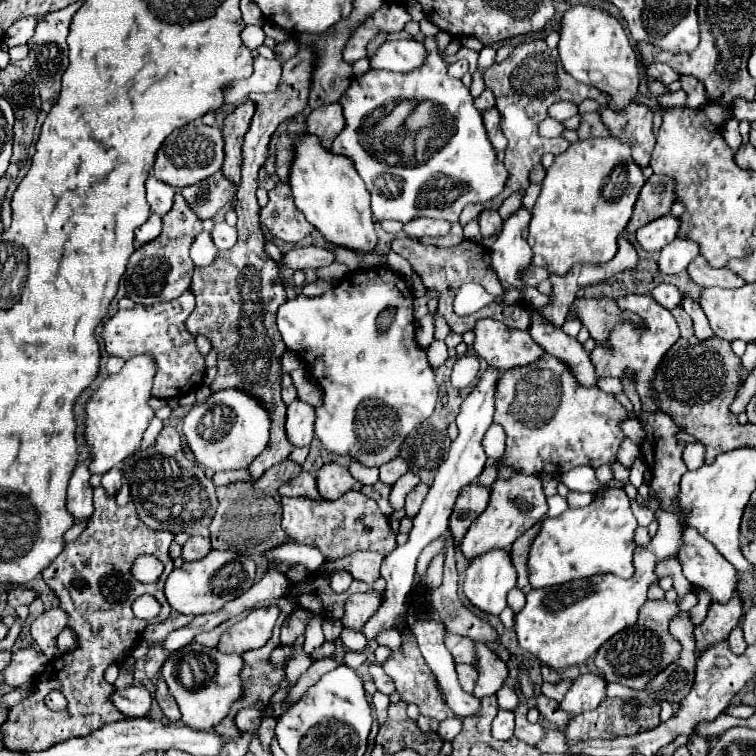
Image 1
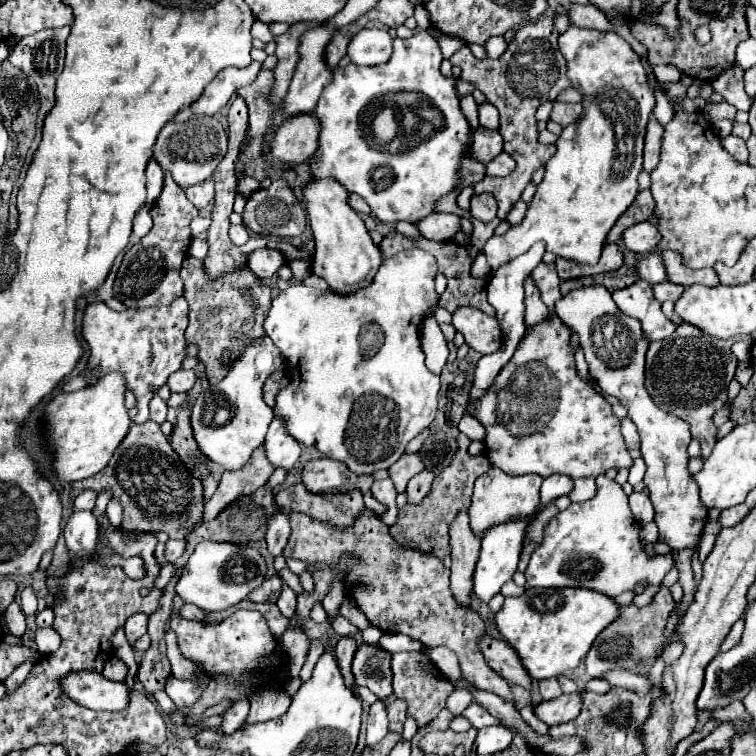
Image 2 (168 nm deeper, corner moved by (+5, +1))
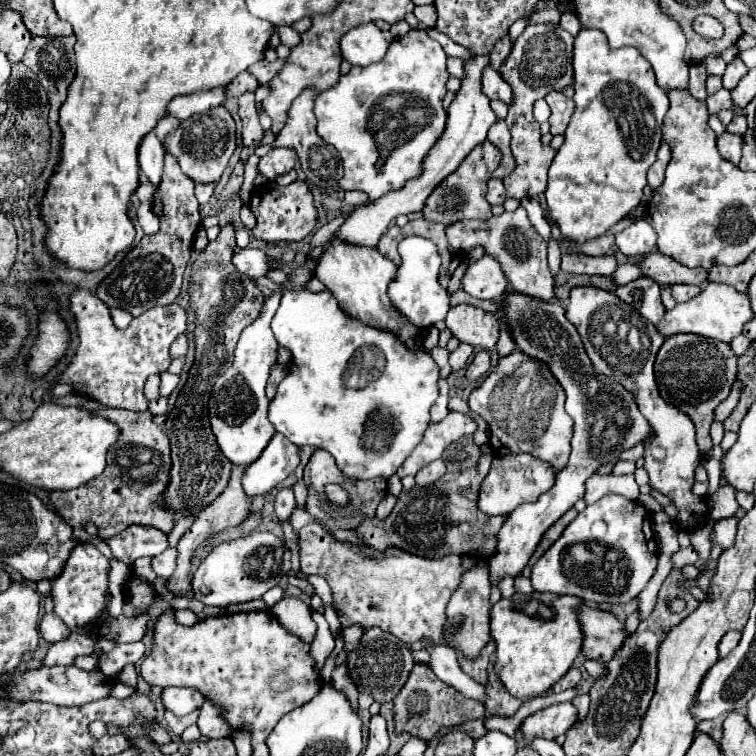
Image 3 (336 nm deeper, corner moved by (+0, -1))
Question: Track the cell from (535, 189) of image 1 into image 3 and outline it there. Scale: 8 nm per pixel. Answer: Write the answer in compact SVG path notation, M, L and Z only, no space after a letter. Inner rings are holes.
M522 206L514 212L492 216L490 220L456 222L446 228L446 236L450 246L454 246L454 250L470 250L474 246L482 246L486 254L490 254L494 260L500 262L500 268L506 274L510 288L522 290L526 294L534 294L536 298L542 300L554 298L554 276L550 274L546 262L546 242L536 232Z

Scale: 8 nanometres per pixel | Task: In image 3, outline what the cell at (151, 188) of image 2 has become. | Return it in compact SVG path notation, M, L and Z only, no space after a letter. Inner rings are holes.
M150 132L142 138L138 146L138 164L154 186L158 186L158 178L162 176L162 162L164 162L164 146L156 138L156 134Z

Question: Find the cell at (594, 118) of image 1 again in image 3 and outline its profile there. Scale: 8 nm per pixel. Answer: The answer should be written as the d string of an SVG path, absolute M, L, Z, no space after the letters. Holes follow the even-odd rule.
M550 92L546 96L546 102L552 110L550 114L550 134L556 136L556 134L564 134L570 118L572 118L572 112L574 112L574 100L572 98L566 98L562 92Z

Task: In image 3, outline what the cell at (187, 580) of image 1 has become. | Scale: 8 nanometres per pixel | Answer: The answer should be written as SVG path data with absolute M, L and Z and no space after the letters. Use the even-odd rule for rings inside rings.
M254 532L238 540L224 542L212 550L212 554L202 560L194 574L194 596L206 606L226 608L230 604L250 602L262 598L262 594L278 586L280 578L290 570L290 550L284 540L270 532Z

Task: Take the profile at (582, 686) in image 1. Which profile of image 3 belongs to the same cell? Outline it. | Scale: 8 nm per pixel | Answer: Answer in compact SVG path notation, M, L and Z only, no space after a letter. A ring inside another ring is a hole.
M572 702L552 704L532 716L524 718L520 730L528 740L532 740L532 738L554 740L560 734L564 734L568 728L572 728L576 718L578 718L578 712L574 710Z

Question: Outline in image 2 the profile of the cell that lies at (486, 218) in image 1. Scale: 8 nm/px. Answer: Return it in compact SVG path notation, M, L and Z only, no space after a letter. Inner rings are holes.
M489 194L471 198L471 216L481 222L491 222L497 216L497 202Z

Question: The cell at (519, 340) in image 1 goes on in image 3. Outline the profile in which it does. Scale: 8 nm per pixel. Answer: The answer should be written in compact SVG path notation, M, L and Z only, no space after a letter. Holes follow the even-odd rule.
M470 304L452 306L444 322L454 338L474 346L476 350L492 350L500 336L498 316Z

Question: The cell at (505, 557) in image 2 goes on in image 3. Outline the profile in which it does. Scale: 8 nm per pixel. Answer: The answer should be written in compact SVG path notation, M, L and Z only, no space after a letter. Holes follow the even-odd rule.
M506 290L498 300L498 312L504 324L514 338L514 344L520 352L548 364L554 378L566 392L566 412L574 420L574 436L572 436L572 454L568 464L556 474L554 486L544 492L536 502L520 504L504 522L498 532L498 548L496 554L490 558L490 580L492 580L492 594L490 604L496 604L502 596L496 588L498 578L502 576L518 576L522 568L528 564L530 556L534 554L536 544L540 542L542 534L564 514L568 512L576 500L584 496L584 482L604 464L616 460L624 450L634 448L636 444L644 444L652 428L646 418L640 414L634 396L614 378L596 374L592 362L584 350L580 334L572 326L572 322L564 314L564 306L554 298L550 302L516 292Z

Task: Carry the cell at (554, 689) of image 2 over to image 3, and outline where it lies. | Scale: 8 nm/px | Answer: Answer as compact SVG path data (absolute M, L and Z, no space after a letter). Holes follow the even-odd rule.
M572 666L572 668L560 678L560 682L554 684L554 692L562 692L562 690L568 690L568 688L574 688L574 686L580 682L580 678L582 678L580 668Z

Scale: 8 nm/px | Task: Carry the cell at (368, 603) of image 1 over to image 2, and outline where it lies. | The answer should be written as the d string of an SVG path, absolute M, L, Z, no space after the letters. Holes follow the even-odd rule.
M341 636L337 640L337 646L335 646L335 658L337 658L337 664L339 664L339 670L345 678L345 684L349 688L353 688L353 674L351 674L351 662L353 662L353 656L357 652L357 642L351 638L351 636Z

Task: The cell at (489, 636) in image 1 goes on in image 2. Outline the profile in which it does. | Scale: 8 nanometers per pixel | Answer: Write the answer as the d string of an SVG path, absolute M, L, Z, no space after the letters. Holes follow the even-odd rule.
M481 634L479 640L477 640L477 646L479 646L479 650L483 652L485 662L487 662L497 674L501 674L507 682L525 688L525 690L531 694L533 706L537 706L537 704L543 702L539 690L533 686L533 678L529 676L529 672L527 672L525 666L521 664L519 654L517 654L505 640L493 638L493 636L489 636L489 634Z

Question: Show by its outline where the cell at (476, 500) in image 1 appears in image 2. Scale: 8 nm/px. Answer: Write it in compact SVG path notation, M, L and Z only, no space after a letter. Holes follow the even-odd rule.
M463 508L449 526L449 544L451 544L451 592L459 604L469 604L473 568L477 562L477 552L481 538L469 532L469 512Z

